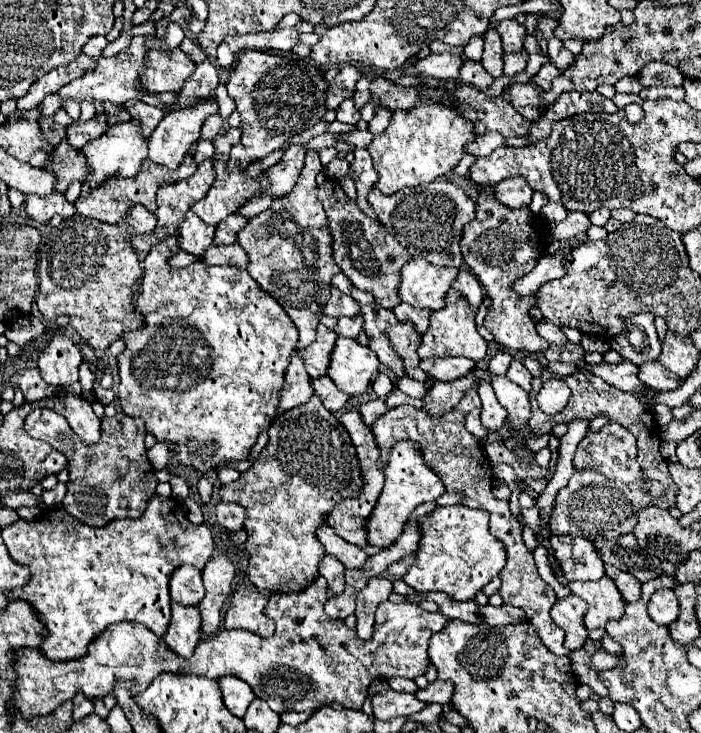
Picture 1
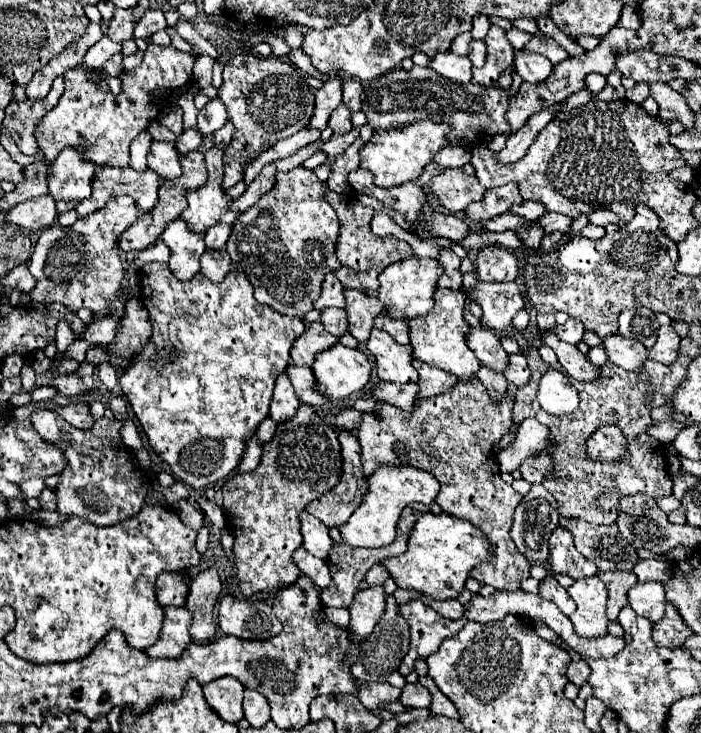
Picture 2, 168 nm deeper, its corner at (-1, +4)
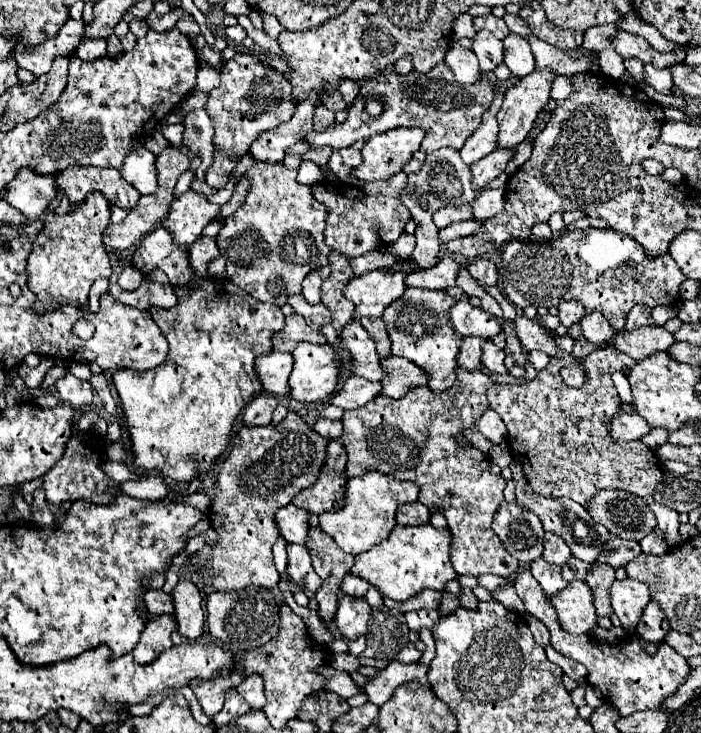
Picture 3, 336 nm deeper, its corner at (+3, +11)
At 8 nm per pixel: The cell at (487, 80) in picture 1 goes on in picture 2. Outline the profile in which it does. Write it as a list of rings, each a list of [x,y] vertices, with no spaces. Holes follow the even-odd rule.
[[[492,24],[486,36],[488,44],[488,58],[484,68],[472,68],[472,80],[484,88],[490,88],[498,82],[498,76],[504,72],[506,66],[514,60],[514,46],[506,38],[506,30]]]

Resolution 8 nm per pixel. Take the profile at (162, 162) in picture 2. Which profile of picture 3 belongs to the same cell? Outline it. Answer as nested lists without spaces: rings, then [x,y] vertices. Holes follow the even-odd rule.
[[[142,145],[132,149],[120,167],[120,175],[130,183],[134,189],[138,189],[140,195],[150,195],[156,191],[156,167],[154,167],[154,155],[144,149]]]

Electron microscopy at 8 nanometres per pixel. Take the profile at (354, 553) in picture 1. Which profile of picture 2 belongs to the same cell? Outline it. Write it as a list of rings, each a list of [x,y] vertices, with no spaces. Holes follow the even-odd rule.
[[[302,512],[300,514],[300,522],[302,522],[302,538],[304,538],[304,548],[322,558],[322,560],[328,560],[328,554],[332,550],[332,538],[328,534],[328,528],[312,514],[308,512]]]

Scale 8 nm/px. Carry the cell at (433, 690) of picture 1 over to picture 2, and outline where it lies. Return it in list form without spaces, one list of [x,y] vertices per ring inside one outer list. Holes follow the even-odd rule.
[[[420,682],[406,684],[406,688],[402,690],[402,696],[400,696],[400,702],[410,708],[428,708],[432,702],[432,692],[428,688],[424,688]]]

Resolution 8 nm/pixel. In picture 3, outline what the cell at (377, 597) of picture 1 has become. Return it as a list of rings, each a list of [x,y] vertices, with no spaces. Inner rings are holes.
[[[344,597],[338,601],[338,611],[334,617],[334,623],[346,641],[354,641],[358,635],[366,633],[366,623],[370,617],[370,607],[366,599],[352,601],[350,597]]]

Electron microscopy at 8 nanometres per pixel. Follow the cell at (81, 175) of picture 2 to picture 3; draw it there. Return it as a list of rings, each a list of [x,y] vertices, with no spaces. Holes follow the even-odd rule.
[[[20,169],[20,173],[6,185],[4,201],[18,209],[24,217],[36,219],[56,197],[56,177],[38,175],[32,169]]]

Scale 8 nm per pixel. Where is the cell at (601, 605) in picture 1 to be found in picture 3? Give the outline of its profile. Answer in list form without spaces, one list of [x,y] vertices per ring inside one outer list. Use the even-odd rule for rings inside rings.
[[[572,581],[564,591],[550,595],[548,601],[554,605],[558,623],[564,631],[572,635],[590,633],[596,627],[596,611],[592,601],[592,591],[584,581]]]

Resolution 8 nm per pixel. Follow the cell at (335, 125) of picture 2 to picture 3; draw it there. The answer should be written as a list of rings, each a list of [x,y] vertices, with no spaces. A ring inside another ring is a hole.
[[[318,105],[314,113],[314,131],[324,131],[330,125],[334,125],[334,111],[326,109],[324,105]]]

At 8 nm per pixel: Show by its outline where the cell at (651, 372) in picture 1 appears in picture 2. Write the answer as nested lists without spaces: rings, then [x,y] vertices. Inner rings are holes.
[[[620,334],[606,338],[604,348],[608,360],[628,372],[640,372],[640,368],[648,360],[648,348],[644,348],[644,344],[640,344],[638,340],[622,338]]]

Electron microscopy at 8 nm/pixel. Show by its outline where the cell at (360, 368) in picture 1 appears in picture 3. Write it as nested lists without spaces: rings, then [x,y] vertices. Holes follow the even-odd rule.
[[[300,343],[292,351],[294,367],[290,373],[290,397],[300,403],[328,401],[340,377],[340,357],[326,345]]]

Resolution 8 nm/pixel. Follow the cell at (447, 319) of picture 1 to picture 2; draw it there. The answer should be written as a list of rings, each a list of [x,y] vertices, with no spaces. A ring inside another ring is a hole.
[[[440,286],[436,290],[436,308],[428,312],[428,316],[416,316],[410,320],[410,344],[414,346],[414,358],[430,366],[442,368],[446,372],[452,372],[458,376],[458,380],[466,380],[480,368],[476,354],[468,348],[466,342],[470,326],[464,320],[464,310],[466,310],[464,292]]]

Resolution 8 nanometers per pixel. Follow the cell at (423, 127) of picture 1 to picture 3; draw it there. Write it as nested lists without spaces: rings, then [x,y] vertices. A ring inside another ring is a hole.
[[[398,127],[370,137],[362,147],[362,165],[352,169],[352,175],[362,181],[390,179],[420,149],[422,139],[424,129],[420,127]]]

